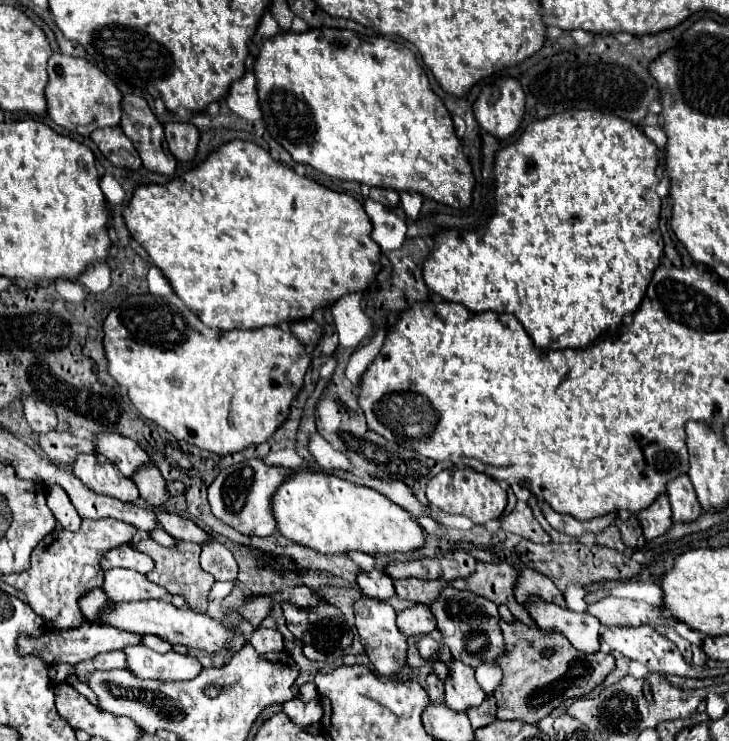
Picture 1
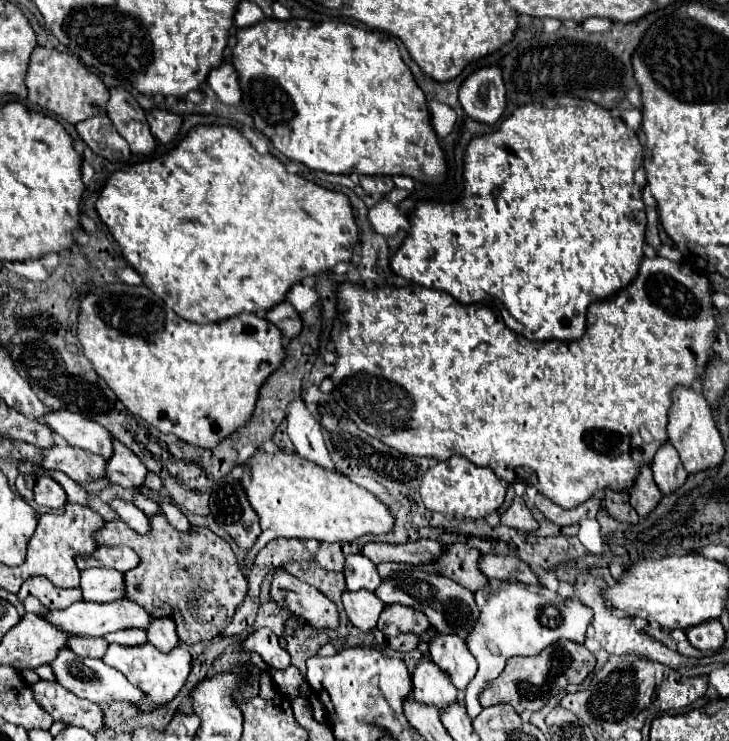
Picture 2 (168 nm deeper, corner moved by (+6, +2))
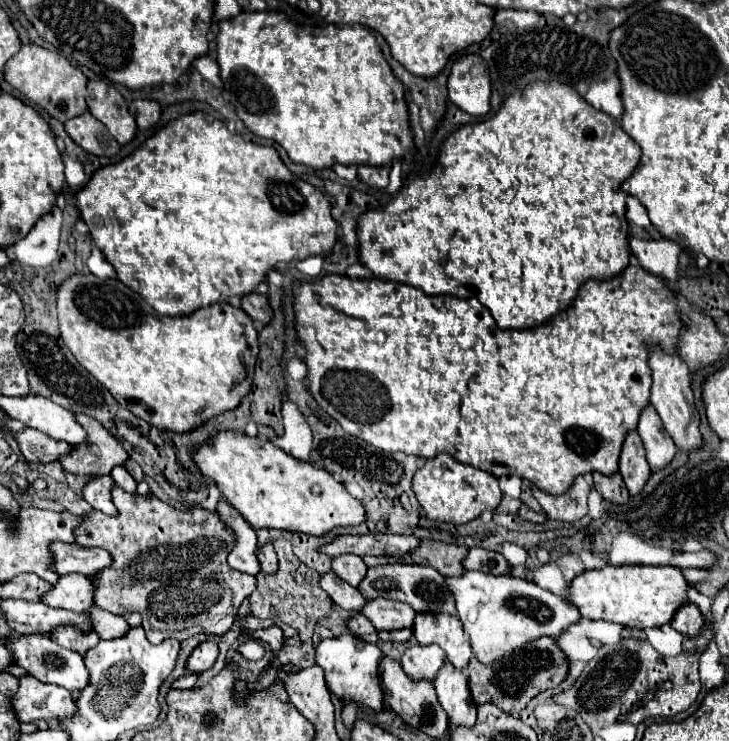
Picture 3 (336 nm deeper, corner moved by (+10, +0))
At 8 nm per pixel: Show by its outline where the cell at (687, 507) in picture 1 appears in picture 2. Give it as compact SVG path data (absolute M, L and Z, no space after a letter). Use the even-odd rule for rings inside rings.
M669 442L657 450L651 470L655 476L655 484L663 496L673 494L687 480L687 472L679 460L679 454Z

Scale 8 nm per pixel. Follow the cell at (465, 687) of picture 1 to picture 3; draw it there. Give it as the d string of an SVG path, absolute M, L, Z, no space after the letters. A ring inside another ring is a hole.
M417 614L413 622L413 636L421 644L439 644L453 666L465 668L473 656L461 620L453 614Z

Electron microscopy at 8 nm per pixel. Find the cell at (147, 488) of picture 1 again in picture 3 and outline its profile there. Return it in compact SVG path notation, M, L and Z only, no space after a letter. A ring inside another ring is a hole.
M75 414L75 420L85 428L87 440L79 446L73 446L65 458L61 456L59 462L67 472L73 474L109 474L113 466L123 466L129 454L123 446L93 418L85 414Z

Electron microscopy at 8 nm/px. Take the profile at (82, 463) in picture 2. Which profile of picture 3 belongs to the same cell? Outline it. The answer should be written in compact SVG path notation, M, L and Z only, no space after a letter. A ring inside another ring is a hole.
M23 428L21 432L15 434L15 440L25 460L31 460L31 462L43 462L43 464L55 462L59 460L59 456L71 450L71 444L63 440L53 440L51 436L37 432L35 428Z

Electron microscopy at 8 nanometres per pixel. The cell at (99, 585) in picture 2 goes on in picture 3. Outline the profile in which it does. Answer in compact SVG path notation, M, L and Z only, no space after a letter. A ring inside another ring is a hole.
M69 574L61 576L55 586L47 594L41 596L43 604L51 608L71 610L71 612L85 612L93 604L93 586L87 576Z

